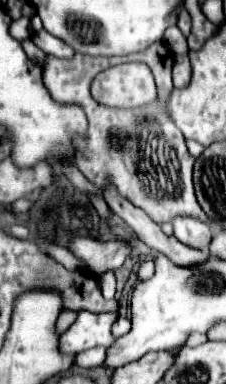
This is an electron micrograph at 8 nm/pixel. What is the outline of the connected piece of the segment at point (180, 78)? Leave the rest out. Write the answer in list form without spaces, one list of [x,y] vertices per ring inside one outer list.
[[[179,55],[175,59],[175,65],[173,65],[173,85],[175,87],[183,87],[187,85],[191,79],[191,63],[189,63],[189,57],[187,55]]]

